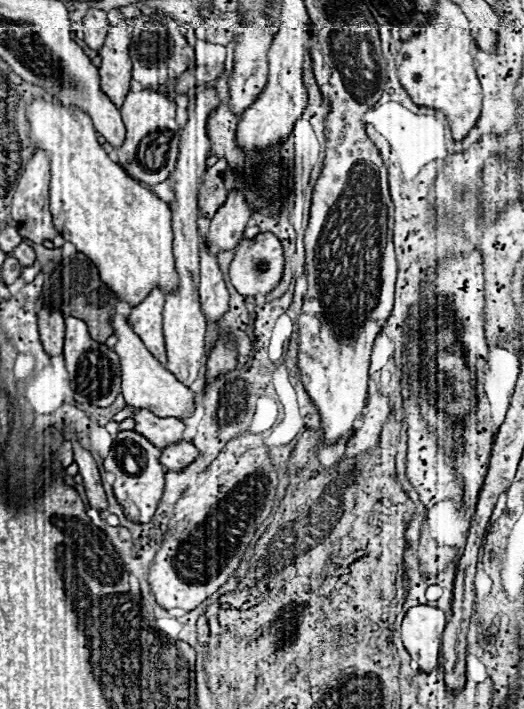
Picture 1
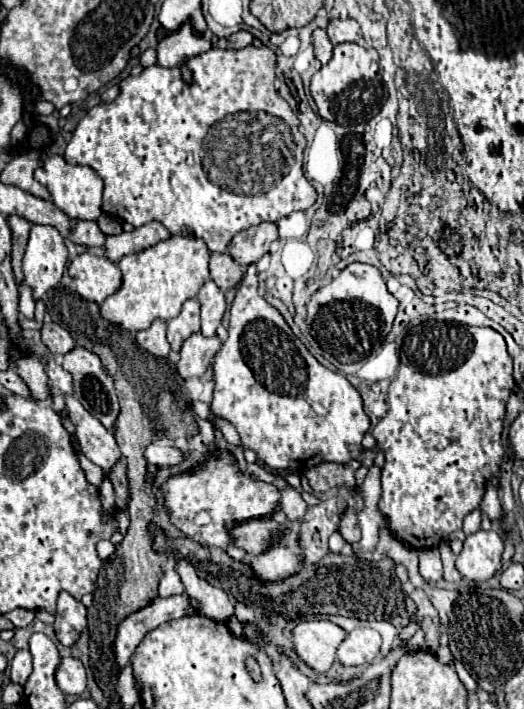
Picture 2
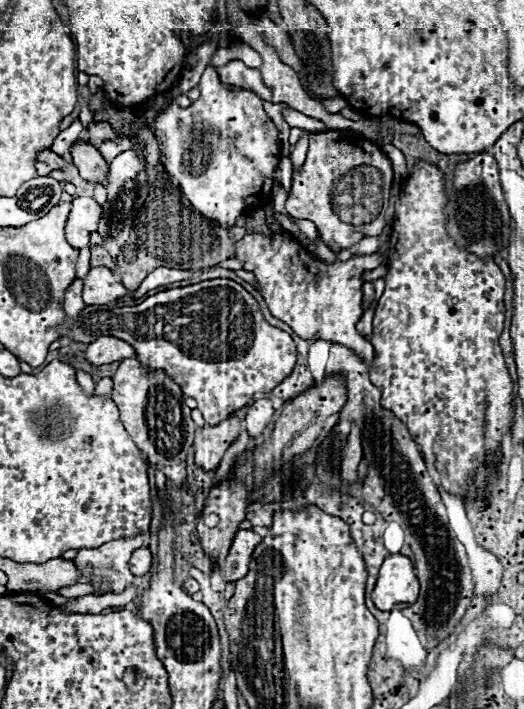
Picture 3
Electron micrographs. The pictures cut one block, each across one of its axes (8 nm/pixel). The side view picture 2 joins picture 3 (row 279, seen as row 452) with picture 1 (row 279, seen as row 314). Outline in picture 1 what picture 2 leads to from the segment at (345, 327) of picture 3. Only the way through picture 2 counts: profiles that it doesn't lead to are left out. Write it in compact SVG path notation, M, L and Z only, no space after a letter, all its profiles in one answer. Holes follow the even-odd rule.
M262 232L256 238L240 238L228 274L230 274L230 282L242 296L270 294L280 284L284 274L284 248L280 240L272 232Z

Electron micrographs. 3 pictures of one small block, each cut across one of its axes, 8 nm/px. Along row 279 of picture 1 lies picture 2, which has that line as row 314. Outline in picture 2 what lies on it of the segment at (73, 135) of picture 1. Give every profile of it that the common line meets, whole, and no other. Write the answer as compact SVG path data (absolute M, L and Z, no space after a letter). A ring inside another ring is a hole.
M172 236L152 248L128 254L118 262L122 270L122 286L100 304L100 314L128 332L146 330L156 318L172 320L180 314L182 304L188 298L194 298L210 278L208 260L210 252L206 244L192 236Z

